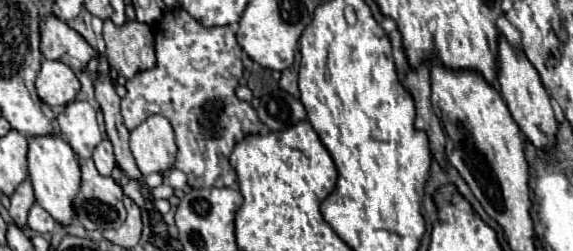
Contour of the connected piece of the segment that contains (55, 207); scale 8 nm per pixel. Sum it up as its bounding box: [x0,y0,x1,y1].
[27,135,81,225]

